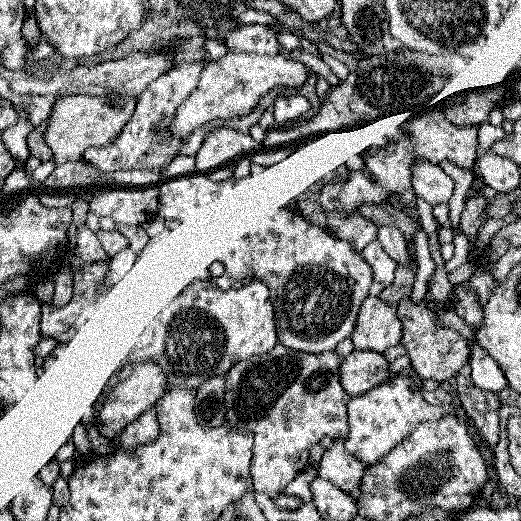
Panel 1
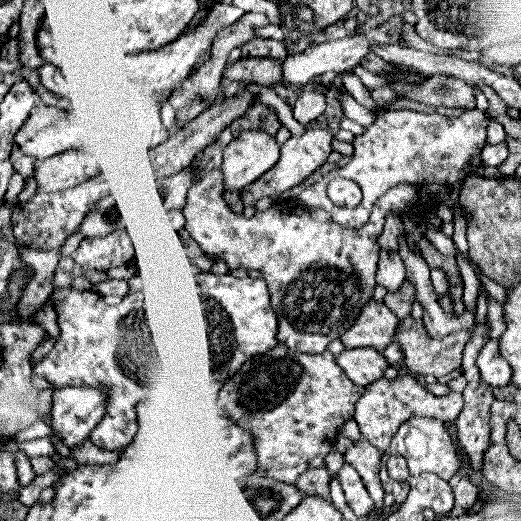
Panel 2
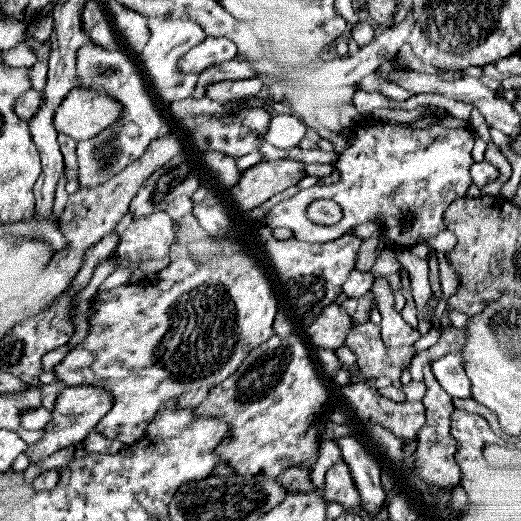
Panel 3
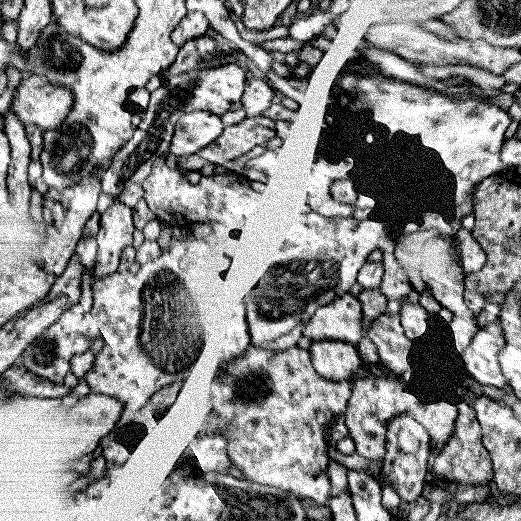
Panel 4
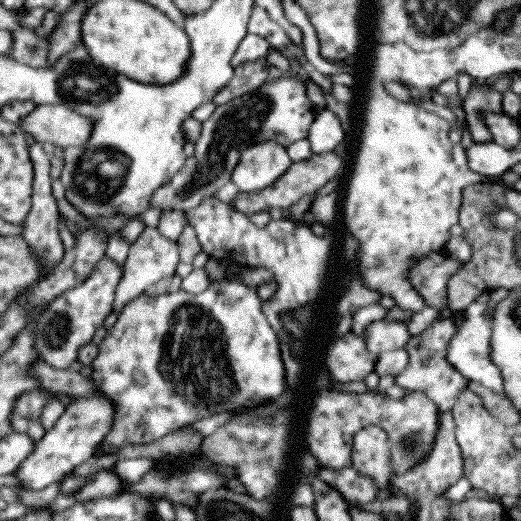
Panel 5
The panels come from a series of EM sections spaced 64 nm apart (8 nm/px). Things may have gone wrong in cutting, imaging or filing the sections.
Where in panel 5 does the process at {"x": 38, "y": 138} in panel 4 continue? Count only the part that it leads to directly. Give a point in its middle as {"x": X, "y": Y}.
{"x": 55, "y": 153}

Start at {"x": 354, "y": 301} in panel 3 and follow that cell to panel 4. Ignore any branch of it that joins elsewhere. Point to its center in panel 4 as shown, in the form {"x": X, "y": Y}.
{"x": 373, "y": 304}

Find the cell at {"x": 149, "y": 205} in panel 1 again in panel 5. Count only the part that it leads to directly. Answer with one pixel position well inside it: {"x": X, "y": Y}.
{"x": 153, "y": 257}

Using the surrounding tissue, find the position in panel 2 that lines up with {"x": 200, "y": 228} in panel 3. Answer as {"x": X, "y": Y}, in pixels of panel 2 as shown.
{"x": 191, "y": 243}

